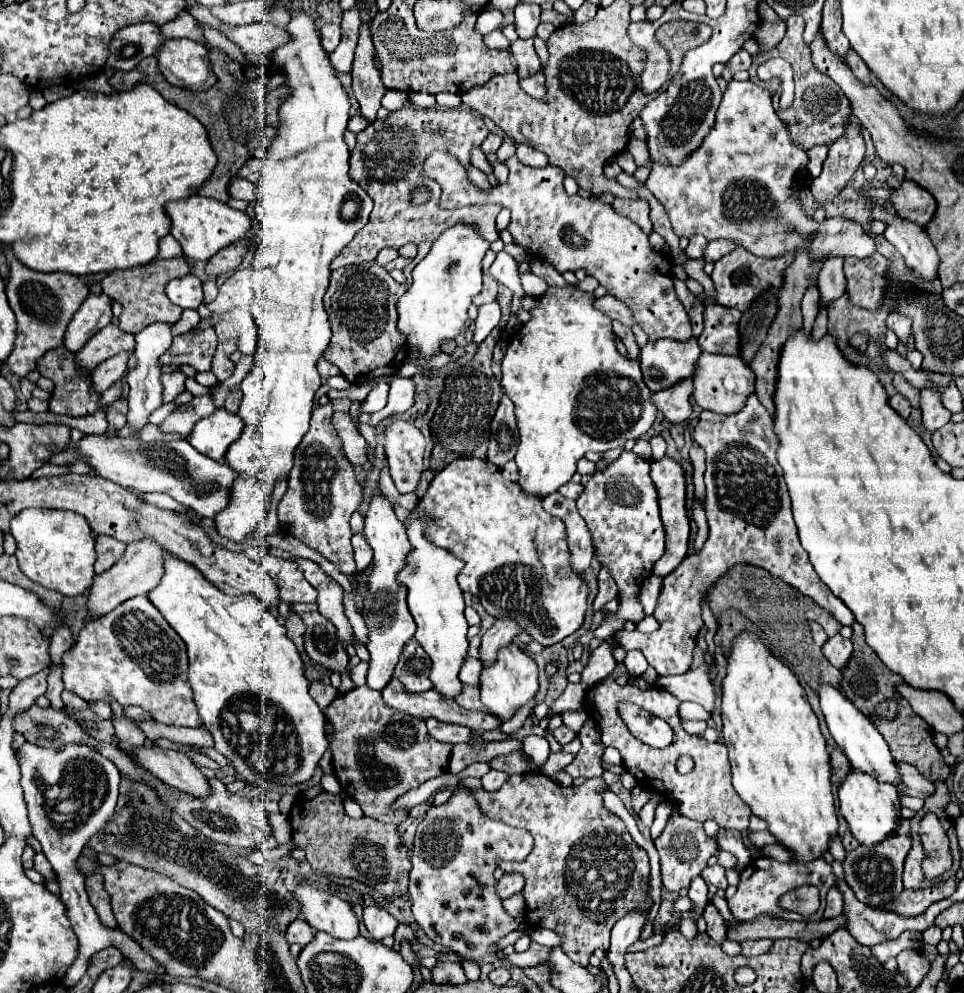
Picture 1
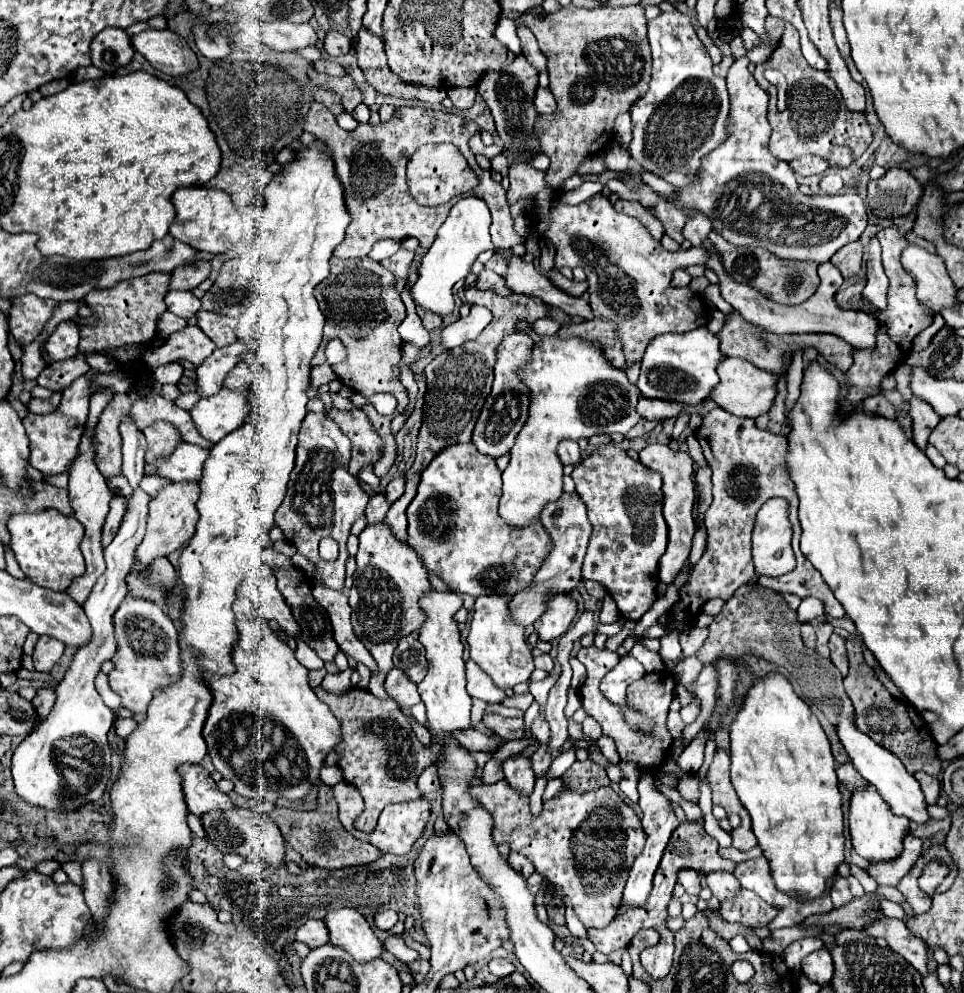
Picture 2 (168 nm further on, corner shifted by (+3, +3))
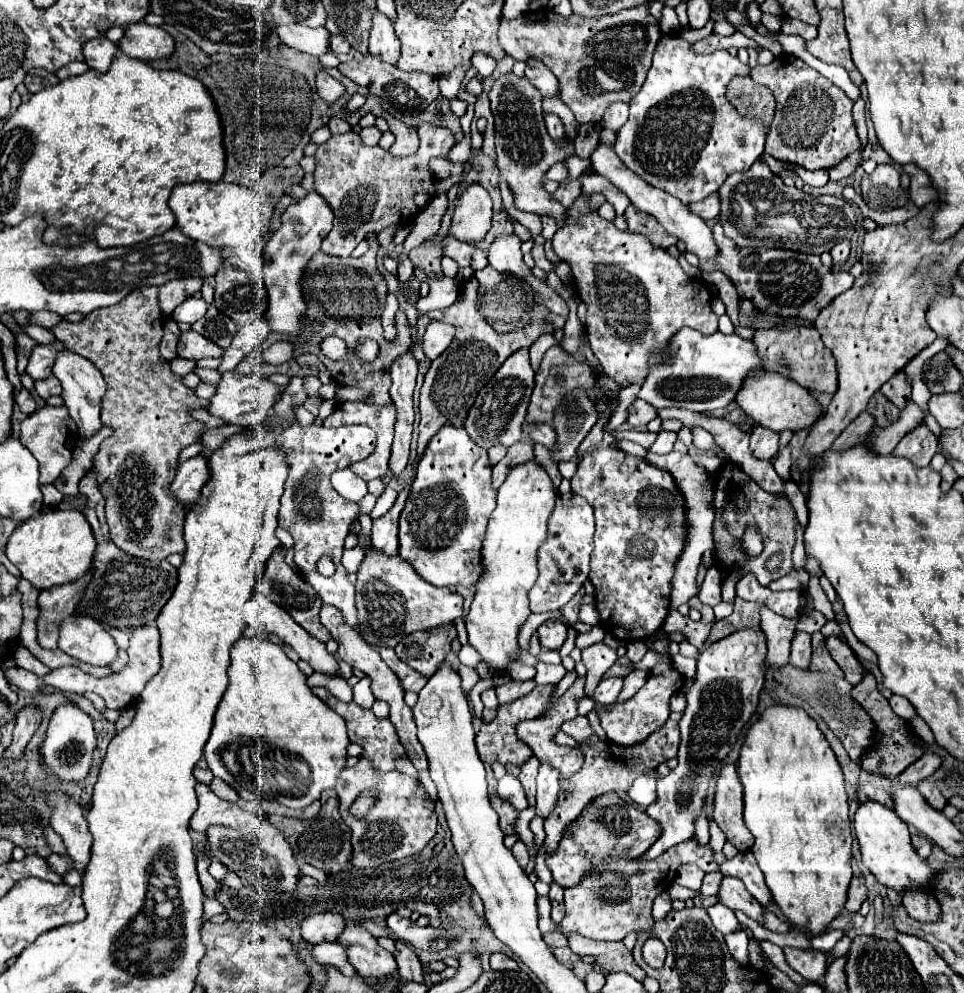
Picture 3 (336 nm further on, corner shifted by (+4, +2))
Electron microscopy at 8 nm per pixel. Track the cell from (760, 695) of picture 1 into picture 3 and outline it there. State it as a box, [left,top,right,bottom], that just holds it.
[736,705,852,935]

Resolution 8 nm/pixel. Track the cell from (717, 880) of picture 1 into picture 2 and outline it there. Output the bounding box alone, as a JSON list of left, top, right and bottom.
[707,872,741,902]

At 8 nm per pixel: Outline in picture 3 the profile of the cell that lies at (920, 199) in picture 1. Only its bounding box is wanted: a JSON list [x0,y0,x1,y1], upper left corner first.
[862,165,910,211]

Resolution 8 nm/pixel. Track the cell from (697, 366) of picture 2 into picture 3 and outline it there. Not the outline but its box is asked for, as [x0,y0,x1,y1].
[638,327,762,413]

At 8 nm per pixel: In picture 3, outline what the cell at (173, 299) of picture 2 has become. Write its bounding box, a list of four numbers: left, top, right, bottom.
[172,297,208,323]

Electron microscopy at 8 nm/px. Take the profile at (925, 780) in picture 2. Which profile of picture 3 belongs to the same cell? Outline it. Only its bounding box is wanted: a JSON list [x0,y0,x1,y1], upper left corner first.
[918,779,946,811]

